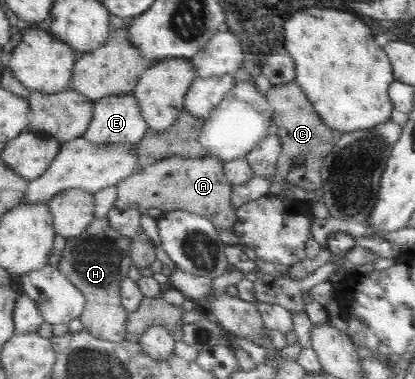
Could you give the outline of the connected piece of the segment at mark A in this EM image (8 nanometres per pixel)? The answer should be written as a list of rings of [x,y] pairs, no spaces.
[[[168,157],[138,170],[117,184],[118,198],[115,207],[138,211],[158,209],[187,211],[208,217],[218,228],[234,228],[238,222],[234,209],[234,184],[225,171],[225,161],[218,157]]]

